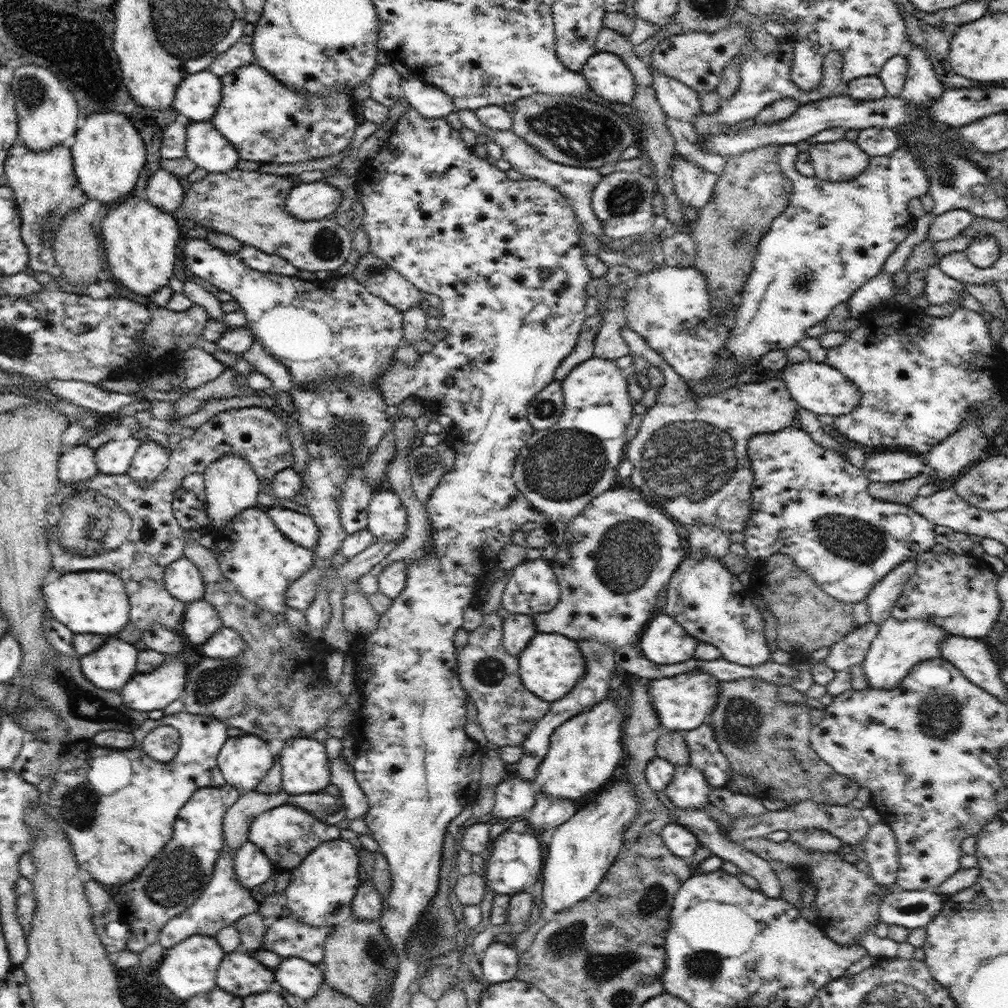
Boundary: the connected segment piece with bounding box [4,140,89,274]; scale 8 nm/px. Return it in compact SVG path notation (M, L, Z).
M19 140L12 145L5 163L7 185L12 188L15 204L19 206L21 214L21 237L29 250L29 263L27 272L46 272L48 268L57 264L54 254L54 241L57 230L60 228L64 217L72 211L78 210L89 198L79 185L71 155L70 143L63 143L51 148L34 152L24 146Z

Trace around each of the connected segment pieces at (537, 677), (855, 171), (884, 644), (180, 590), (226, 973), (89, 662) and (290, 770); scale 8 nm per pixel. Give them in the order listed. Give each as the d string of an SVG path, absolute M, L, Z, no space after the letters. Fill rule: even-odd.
M537 632L518 658L519 673L524 686L548 702L564 698L587 673L587 662L577 641L563 634Z
M841 139L834 142L818 142L807 150L815 170L815 176L830 182L848 182L860 176L871 161L854 141Z
M890 617L878 625L878 634L861 663L870 688L894 688L901 684L914 665L940 657L941 642L952 635L925 620L900 621Z
M186 557L179 558L166 567L164 571L165 587L168 592L186 603L203 598L205 582L196 565Z
M239 947L234 952L225 953L215 979L218 988L244 998L256 992L266 992L275 981L275 973Z
M110 638L96 652L86 654L80 660L82 672L94 686L120 692L137 672L138 653L134 644L120 638Z
M312 737L286 740L280 754L282 787L288 795L323 791L330 781L325 744Z

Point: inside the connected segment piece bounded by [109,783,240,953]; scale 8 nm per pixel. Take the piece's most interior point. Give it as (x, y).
(173, 880)

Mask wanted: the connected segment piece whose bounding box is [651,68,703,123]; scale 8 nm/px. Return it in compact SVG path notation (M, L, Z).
M651 68L654 94L662 110L670 118L694 122L702 114L702 104L694 88L677 78Z

